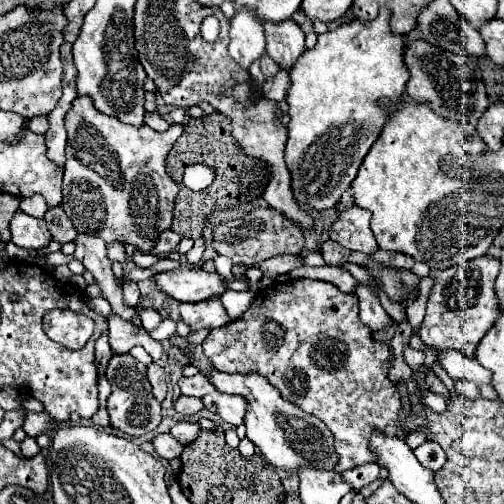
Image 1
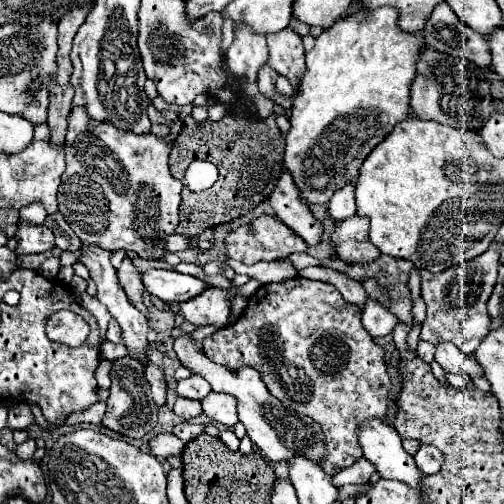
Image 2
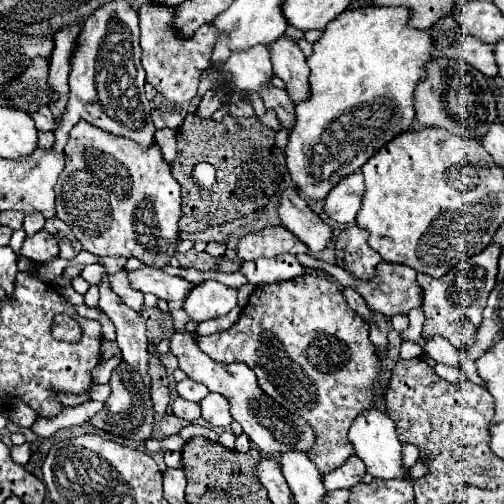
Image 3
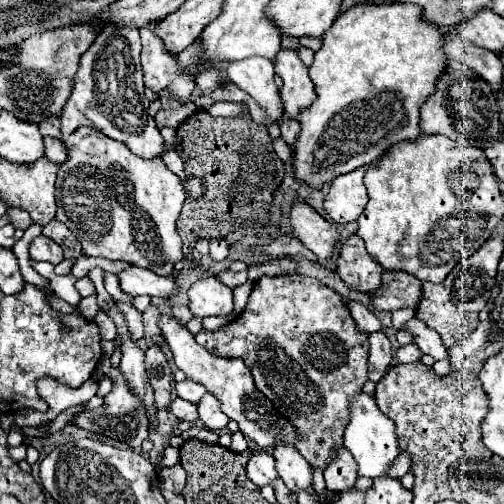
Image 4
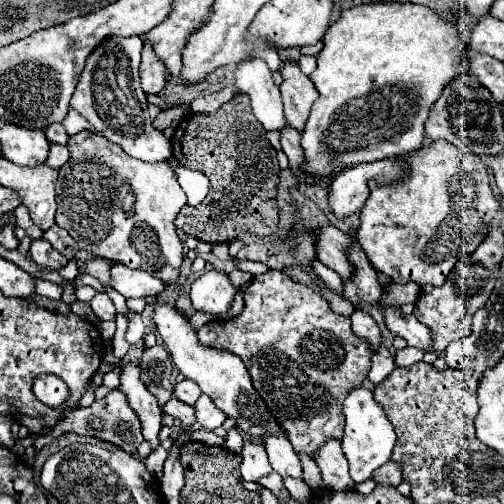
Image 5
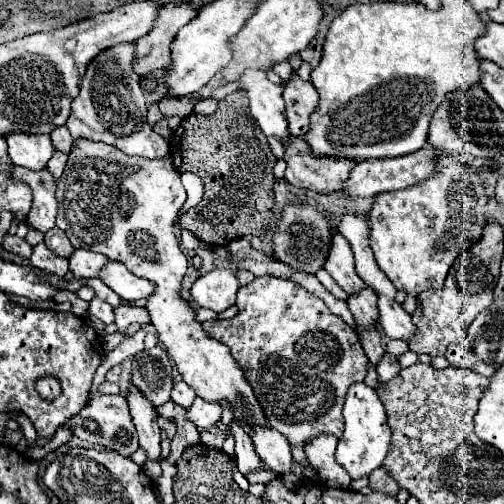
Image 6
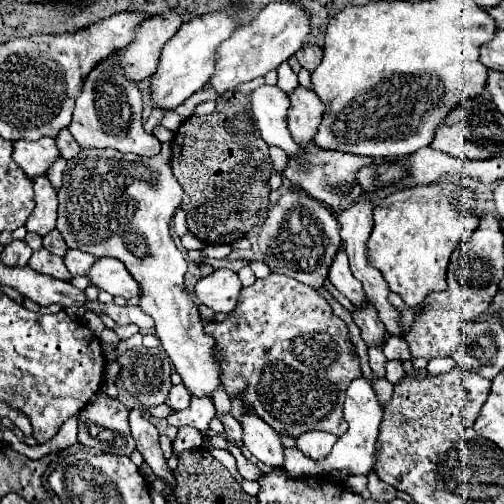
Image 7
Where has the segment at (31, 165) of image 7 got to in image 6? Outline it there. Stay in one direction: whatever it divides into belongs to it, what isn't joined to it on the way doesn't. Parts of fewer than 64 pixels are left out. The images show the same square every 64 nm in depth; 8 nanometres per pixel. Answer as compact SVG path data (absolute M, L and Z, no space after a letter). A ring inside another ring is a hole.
M12 134L6 138L8 154L16 166L28 170L44 170L48 160L54 156L54 146L50 136L28 136L28 134Z

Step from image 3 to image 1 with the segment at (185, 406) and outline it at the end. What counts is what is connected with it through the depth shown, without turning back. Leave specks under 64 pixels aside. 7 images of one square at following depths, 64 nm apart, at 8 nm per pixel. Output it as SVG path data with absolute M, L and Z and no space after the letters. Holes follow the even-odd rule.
M180 396L174 404L174 410L182 416L192 416L196 412L200 412L204 406L202 406L202 400L196 400L196 398L186 398L186 396Z

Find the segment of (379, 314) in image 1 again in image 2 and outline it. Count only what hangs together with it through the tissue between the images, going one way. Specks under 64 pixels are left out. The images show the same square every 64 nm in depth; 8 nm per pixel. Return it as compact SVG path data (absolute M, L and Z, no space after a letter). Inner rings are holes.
M370 298L368 308L364 308L362 312L362 324L372 338L382 338L392 332L392 328L396 326L396 318Z

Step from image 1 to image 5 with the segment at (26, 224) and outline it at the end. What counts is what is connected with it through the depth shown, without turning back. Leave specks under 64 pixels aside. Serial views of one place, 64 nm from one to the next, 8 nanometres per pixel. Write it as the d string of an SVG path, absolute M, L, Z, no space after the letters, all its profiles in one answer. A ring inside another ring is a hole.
M44 238L30 244L30 256L38 266L48 266L52 270L60 270L68 264L68 258L60 256L60 252L56 252Z

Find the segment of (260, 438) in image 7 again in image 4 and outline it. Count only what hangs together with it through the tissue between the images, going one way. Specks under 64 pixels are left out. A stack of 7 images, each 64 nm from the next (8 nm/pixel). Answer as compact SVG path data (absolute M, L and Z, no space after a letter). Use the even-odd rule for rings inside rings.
M276 444L272 448L272 456L276 460L276 472L292 492L306 490L308 494L314 494L310 464L296 452L294 446Z

